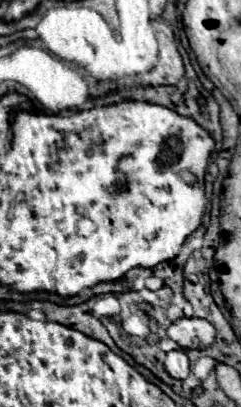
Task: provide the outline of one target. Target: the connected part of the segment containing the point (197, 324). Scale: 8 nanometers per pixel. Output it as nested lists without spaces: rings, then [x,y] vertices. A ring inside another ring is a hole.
[[[181,318],[169,326],[167,336],[185,350],[203,350],[215,342],[215,328],[201,318]]]

